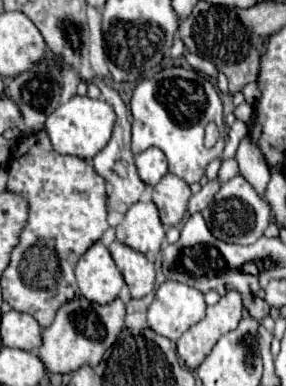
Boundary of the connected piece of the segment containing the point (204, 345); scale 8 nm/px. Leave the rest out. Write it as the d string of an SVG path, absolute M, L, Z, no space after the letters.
M228 291L216 305L206 309L206 317L190 327L178 339L178 355L188 369L200 367L206 355L212 351L216 341L228 331L238 327L242 319L242 297L238 291Z

